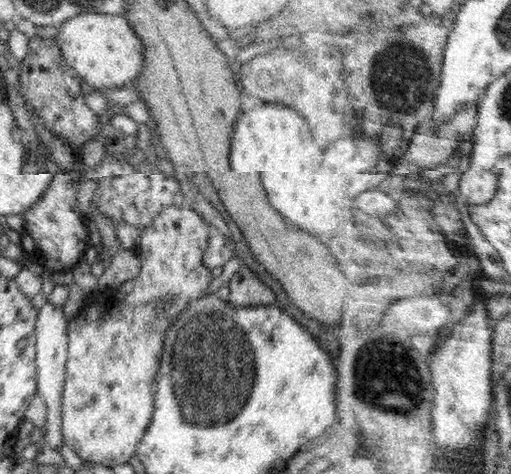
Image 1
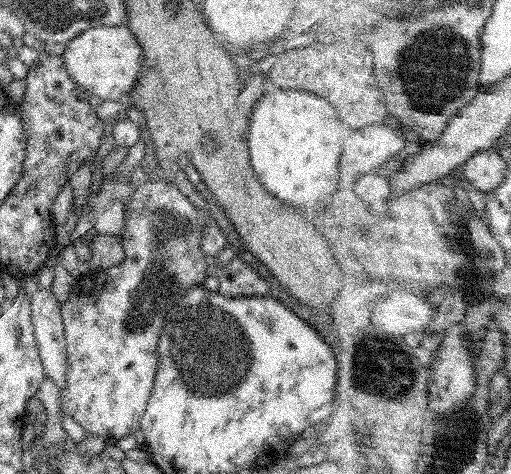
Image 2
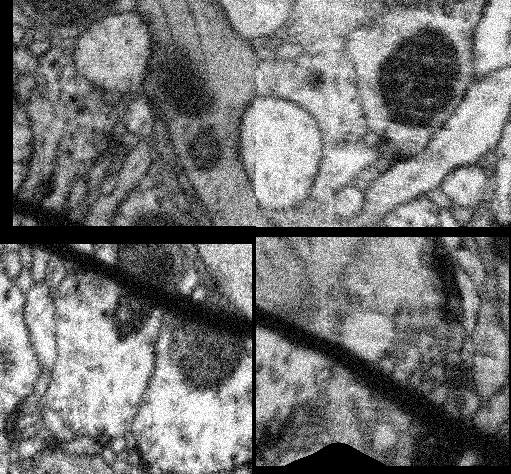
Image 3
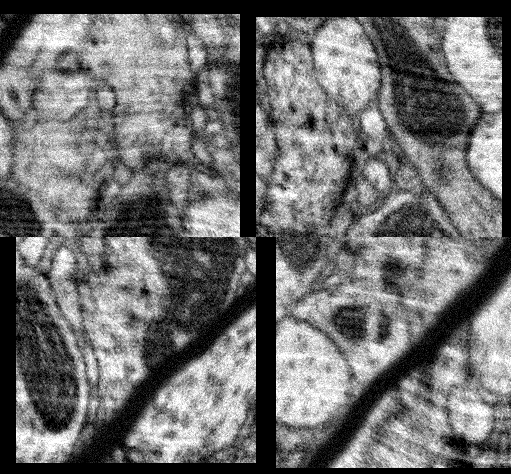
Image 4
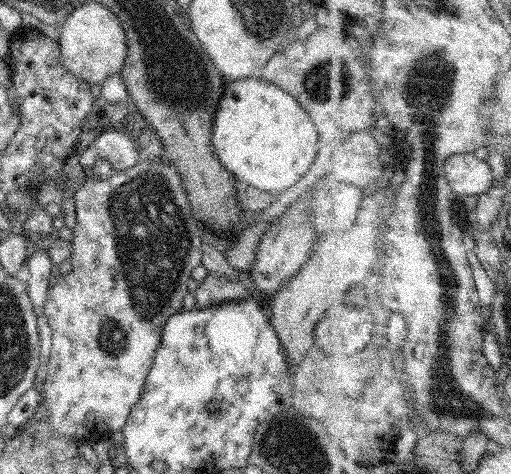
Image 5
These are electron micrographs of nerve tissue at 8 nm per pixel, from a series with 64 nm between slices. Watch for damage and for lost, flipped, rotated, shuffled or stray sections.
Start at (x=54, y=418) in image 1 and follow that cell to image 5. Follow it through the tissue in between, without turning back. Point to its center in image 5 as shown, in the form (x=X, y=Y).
(x=39, y=266)

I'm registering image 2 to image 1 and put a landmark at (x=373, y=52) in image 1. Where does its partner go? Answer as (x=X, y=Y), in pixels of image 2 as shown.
(x=404, y=48)

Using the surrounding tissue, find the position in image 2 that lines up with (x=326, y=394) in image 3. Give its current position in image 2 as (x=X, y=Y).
(x=328, y=417)

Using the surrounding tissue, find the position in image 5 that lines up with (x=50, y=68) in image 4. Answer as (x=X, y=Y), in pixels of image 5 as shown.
(x=338, y=300)

